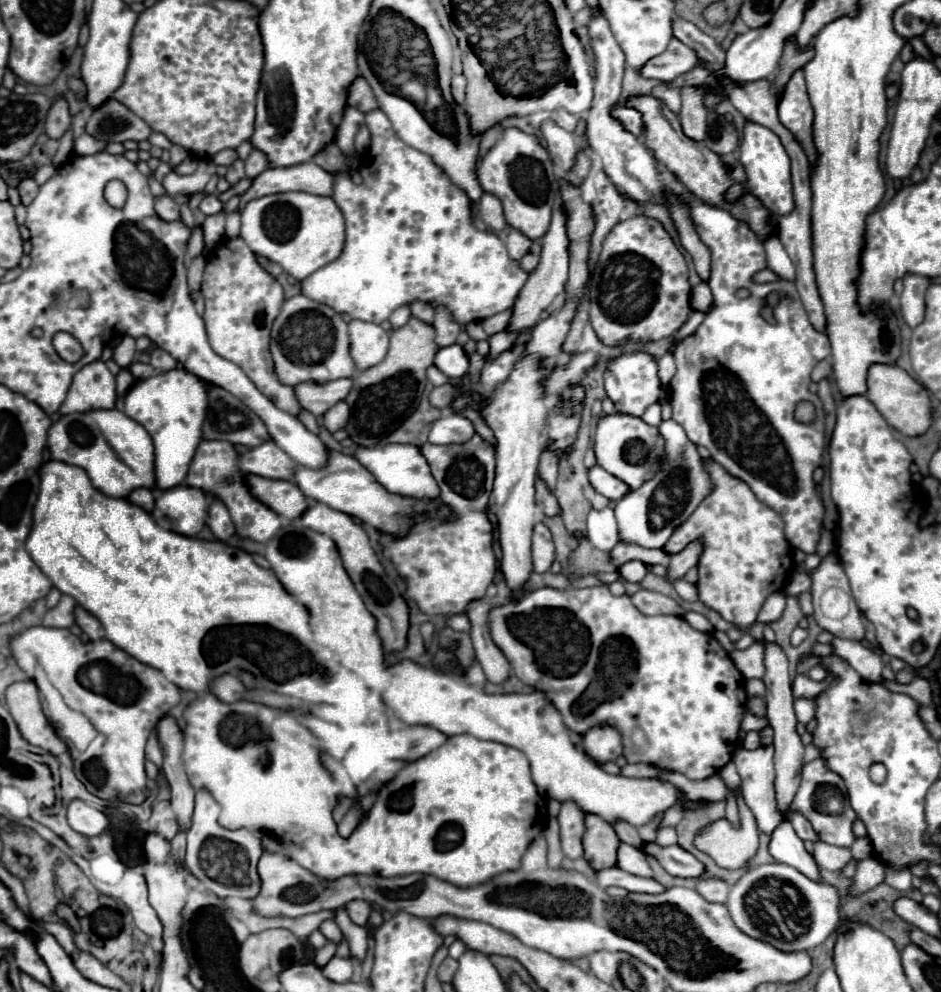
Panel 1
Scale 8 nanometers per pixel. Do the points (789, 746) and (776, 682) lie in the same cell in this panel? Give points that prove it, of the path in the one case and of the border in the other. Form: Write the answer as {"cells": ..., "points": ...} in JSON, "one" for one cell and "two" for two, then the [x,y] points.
{"cells":"one","points":[[779,715]]}

